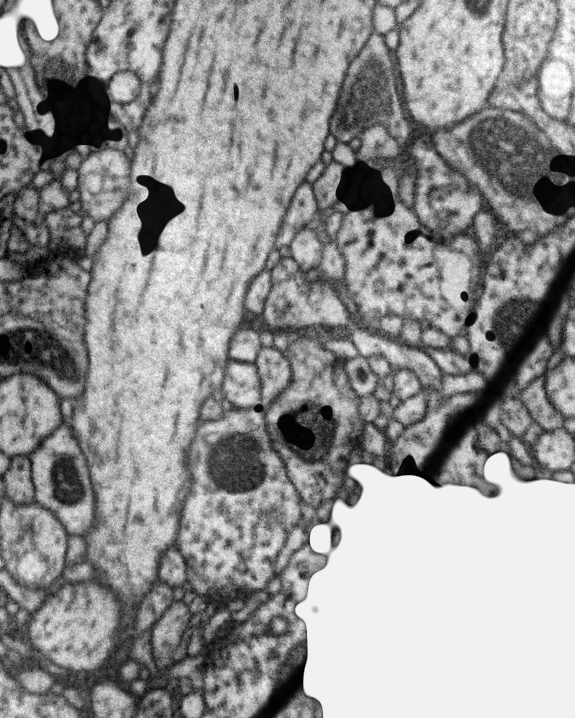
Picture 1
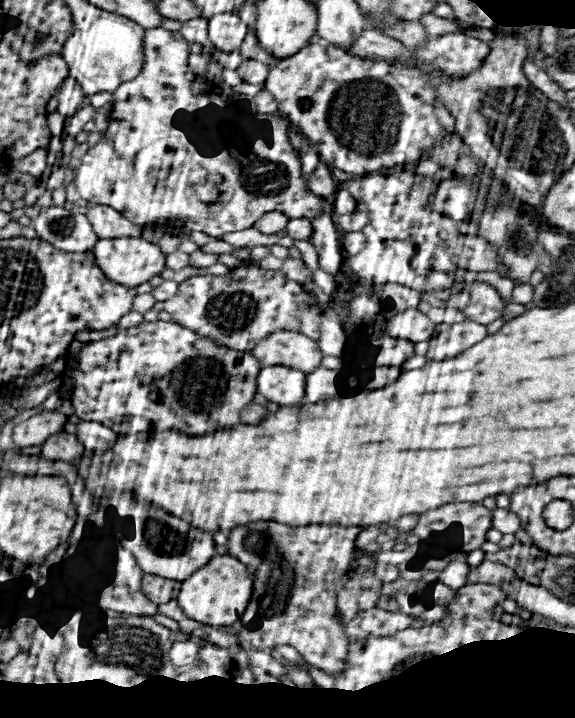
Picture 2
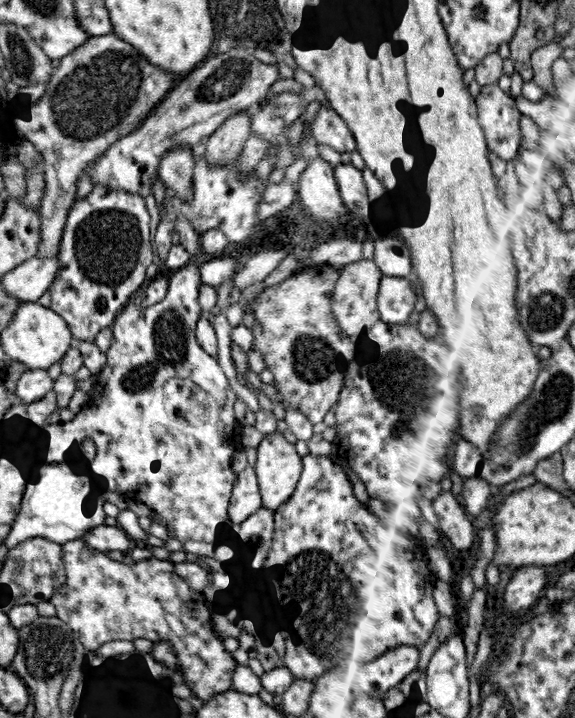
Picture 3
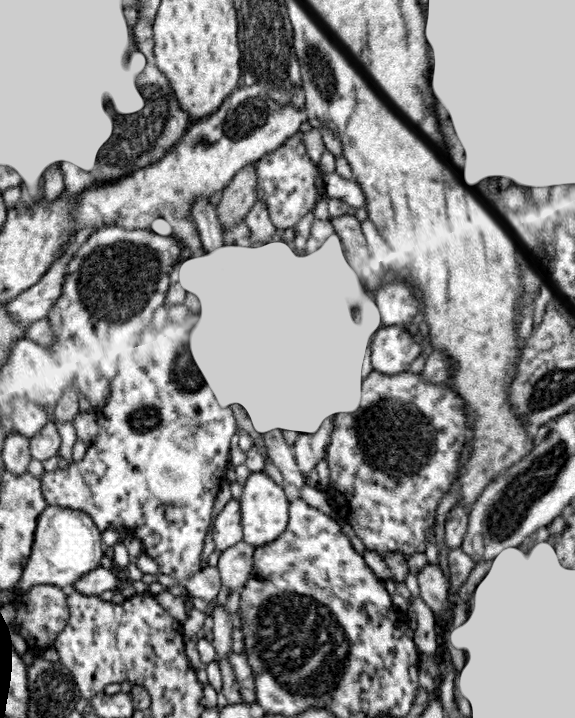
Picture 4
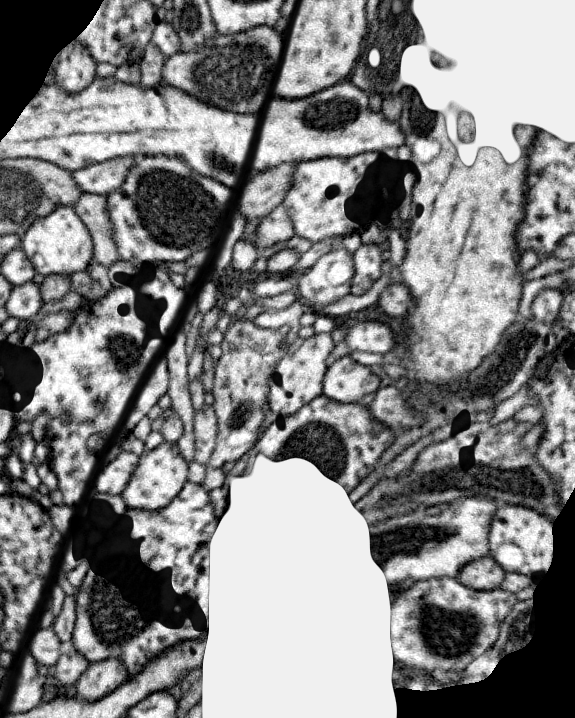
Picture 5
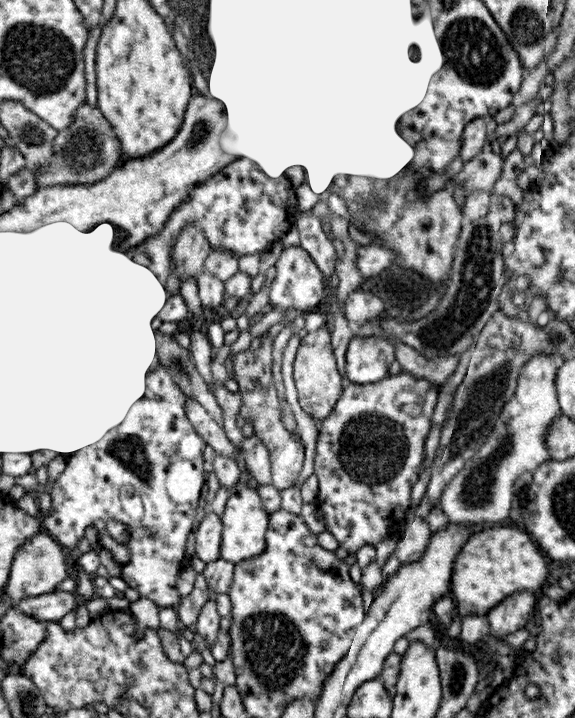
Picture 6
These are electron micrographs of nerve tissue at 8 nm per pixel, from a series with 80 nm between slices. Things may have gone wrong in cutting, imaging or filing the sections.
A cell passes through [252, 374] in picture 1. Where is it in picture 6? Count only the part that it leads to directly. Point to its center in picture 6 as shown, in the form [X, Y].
[368, 360]

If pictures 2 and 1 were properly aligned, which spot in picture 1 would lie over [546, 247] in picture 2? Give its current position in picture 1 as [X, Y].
[389, 137]

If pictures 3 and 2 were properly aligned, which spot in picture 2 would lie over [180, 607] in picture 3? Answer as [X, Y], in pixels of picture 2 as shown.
[4, 151]

